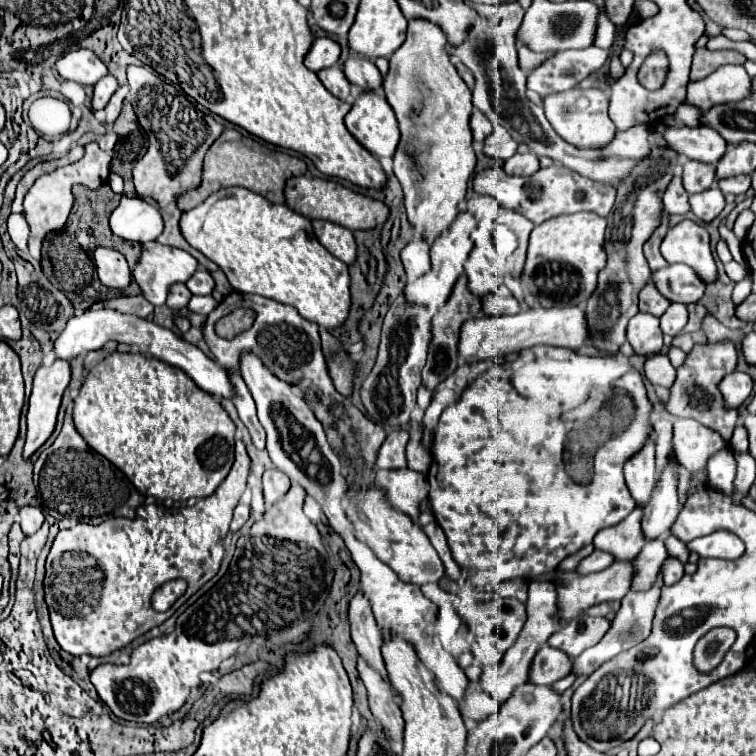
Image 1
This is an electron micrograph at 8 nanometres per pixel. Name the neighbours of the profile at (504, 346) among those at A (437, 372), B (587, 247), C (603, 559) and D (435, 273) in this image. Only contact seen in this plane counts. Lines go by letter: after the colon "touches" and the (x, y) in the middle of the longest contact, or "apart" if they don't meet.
A: touches (458, 338)
B: touches (559, 306)
C: apart
D: apart

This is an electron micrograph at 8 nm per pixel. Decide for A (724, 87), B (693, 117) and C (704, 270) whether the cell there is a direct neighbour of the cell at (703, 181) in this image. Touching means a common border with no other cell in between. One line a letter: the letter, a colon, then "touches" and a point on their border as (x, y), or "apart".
A: apart
B: apart
C: apart

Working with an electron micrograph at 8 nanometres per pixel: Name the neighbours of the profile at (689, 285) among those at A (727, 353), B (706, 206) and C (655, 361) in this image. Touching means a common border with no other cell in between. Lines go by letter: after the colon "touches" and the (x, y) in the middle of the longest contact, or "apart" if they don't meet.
A: apart
B: apart
C: apart

